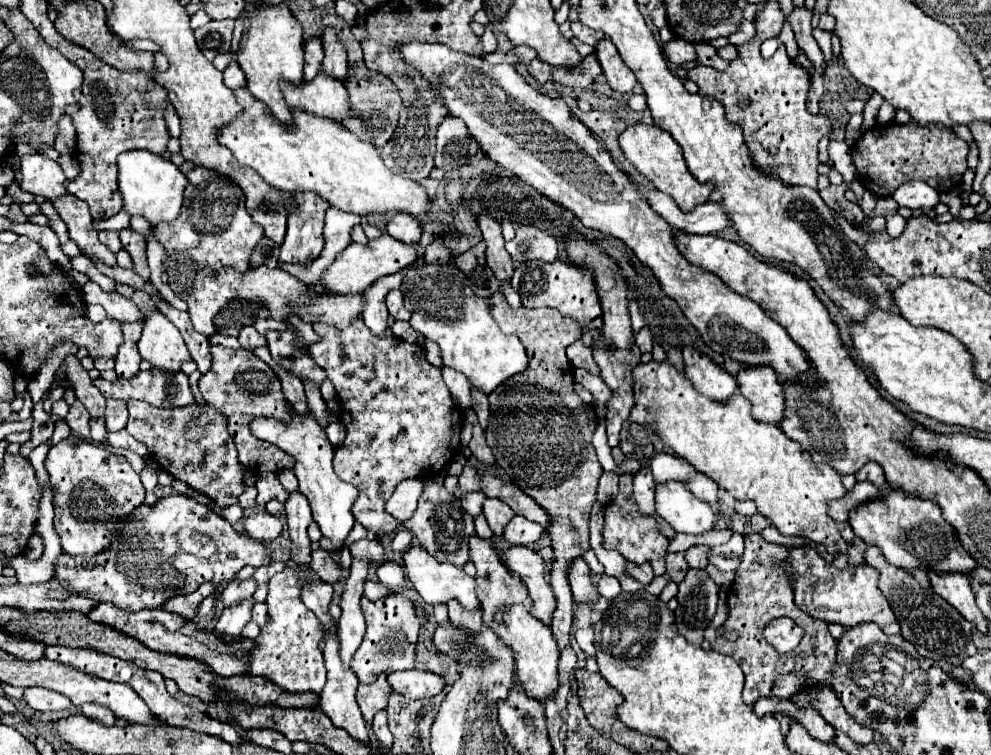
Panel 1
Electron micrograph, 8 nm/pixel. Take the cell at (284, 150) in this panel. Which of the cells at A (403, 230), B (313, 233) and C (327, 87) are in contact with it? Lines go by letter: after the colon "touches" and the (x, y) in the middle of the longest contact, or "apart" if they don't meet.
A: touches (413, 216)
B: touches (316, 193)
C: touches (316, 114)

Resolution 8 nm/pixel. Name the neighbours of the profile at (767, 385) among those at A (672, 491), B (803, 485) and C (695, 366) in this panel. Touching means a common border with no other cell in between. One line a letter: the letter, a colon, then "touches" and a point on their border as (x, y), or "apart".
A: apart
B: touches (750, 411)
C: touches (736, 384)

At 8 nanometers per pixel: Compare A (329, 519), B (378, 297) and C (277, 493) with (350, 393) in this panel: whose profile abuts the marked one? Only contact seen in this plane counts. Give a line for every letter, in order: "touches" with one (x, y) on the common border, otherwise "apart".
A: touches (345, 482)
B: touches (370, 328)
C: apart

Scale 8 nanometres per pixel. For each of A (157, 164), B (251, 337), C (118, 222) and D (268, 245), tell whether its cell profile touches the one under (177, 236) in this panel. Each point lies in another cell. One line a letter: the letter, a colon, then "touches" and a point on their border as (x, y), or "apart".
A: touches (181, 205)
B: apart
C: apart
D: touches (253, 249)

